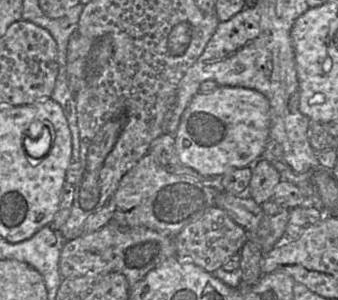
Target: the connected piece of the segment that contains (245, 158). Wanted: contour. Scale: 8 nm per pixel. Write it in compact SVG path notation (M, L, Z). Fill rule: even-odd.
M217 86L210 93L197 93L184 110L174 135L175 149L180 162L204 177L221 177L242 167L252 166L261 157L270 128L270 103L261 92L231 86Z

